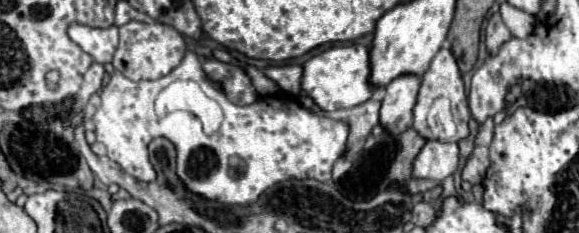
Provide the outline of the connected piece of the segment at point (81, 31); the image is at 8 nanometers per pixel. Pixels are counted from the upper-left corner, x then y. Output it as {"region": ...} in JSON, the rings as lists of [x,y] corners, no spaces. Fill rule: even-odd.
{"region":[[[74,23],[68,29],[68,35],[86,53],[90,53],[94,57],[94,61],[100,65],[110,63],[116,47],[118,47],[118,27],[116,25],[112,25],[108,29],[92,29],[92,27],[84,27],[84,25]]]}

